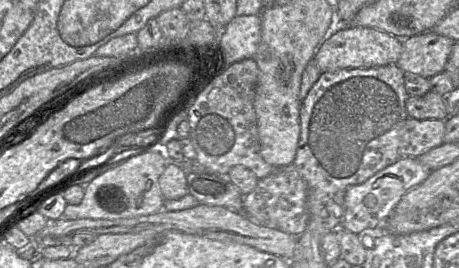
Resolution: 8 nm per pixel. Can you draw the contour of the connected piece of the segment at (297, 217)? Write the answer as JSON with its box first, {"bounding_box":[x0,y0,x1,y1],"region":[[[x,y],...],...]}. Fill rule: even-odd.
{"bounding_box":[243,164,309,237],"region":[[[293,164],[279,166],[264,178],[258,180],[257,186],[243,198],[243,212],[255,222],[278,229],[294,237],[301,235],[308,224],[309,212],[307,208],[307,186]]]}

